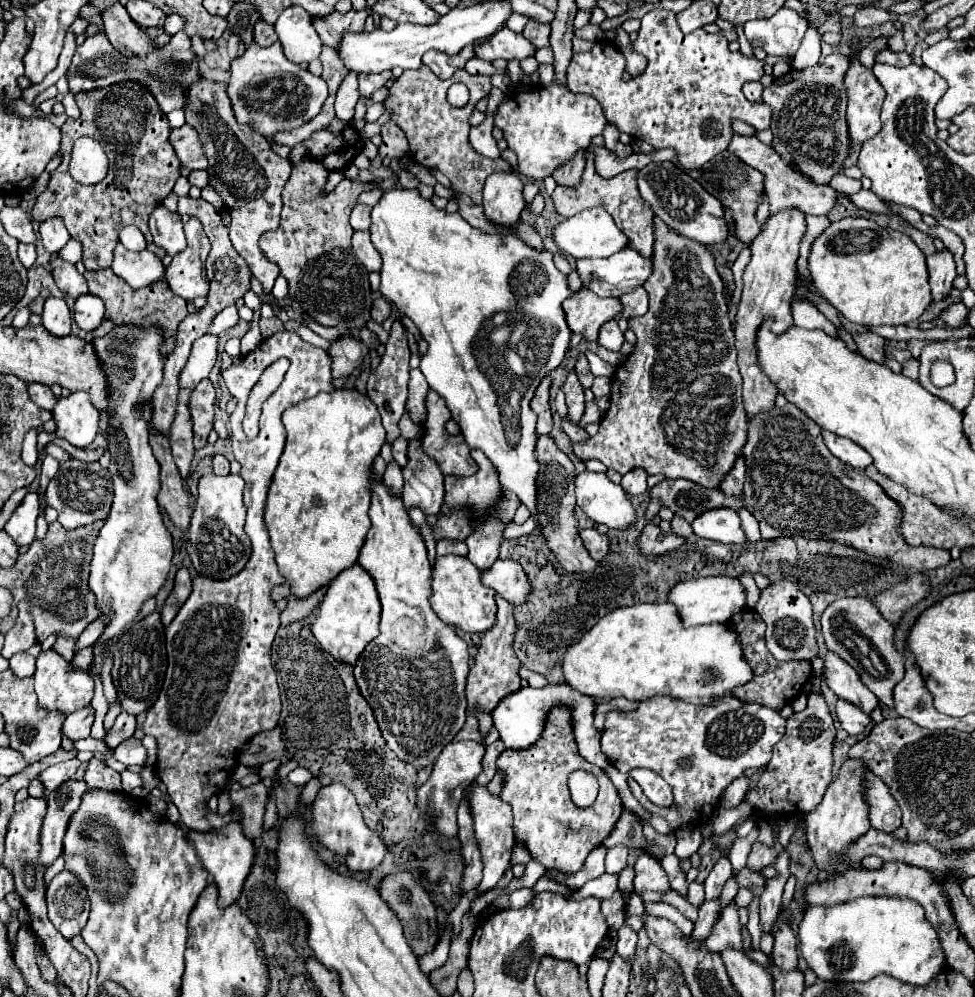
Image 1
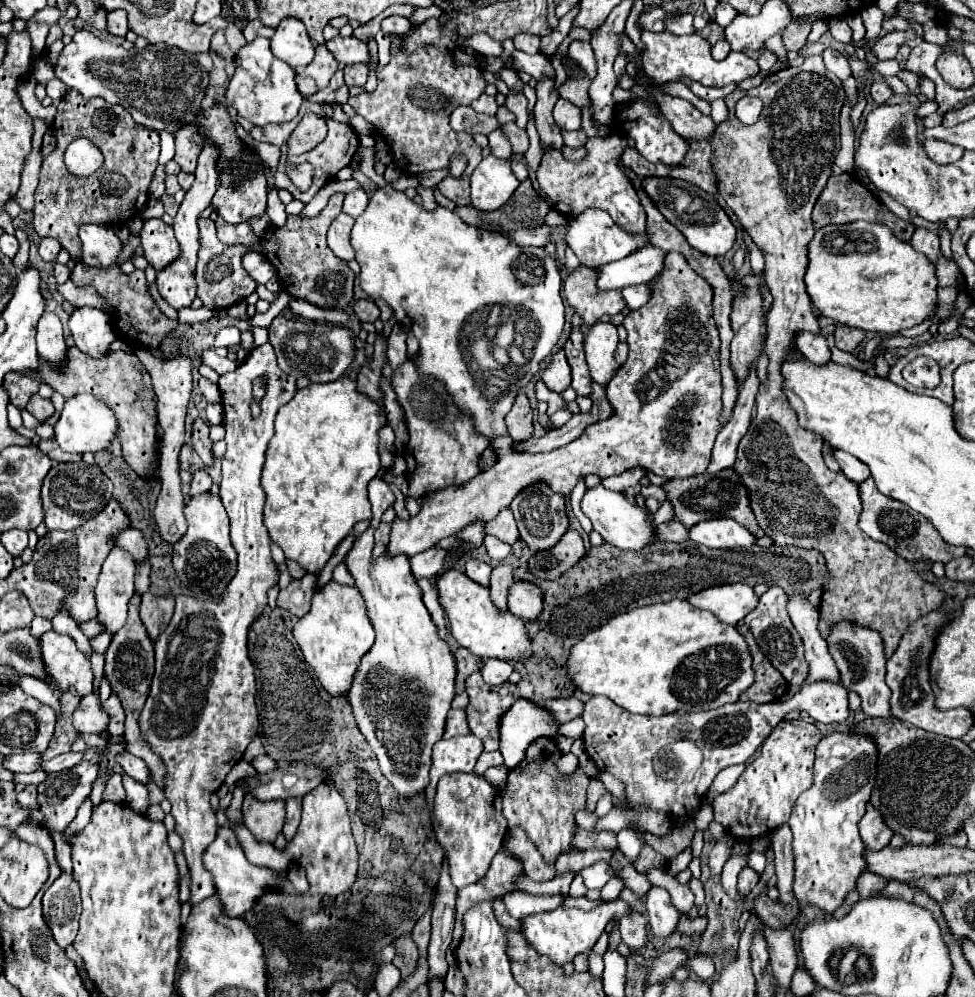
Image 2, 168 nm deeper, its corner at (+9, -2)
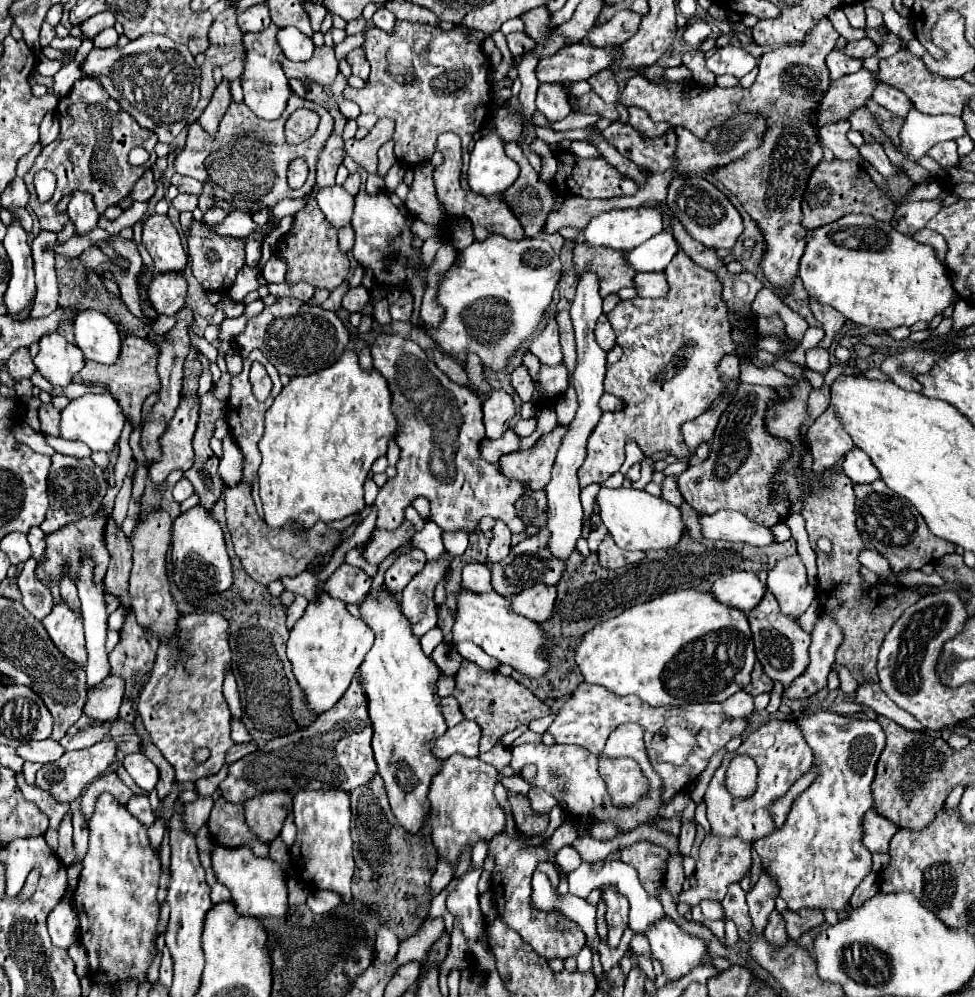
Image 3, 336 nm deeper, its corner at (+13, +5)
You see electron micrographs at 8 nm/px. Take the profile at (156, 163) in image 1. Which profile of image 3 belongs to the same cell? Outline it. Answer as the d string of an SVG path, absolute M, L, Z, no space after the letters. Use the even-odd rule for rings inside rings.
M97 77L79 79L73 85L73 89L69 91L69 95L65 95L59 101L57 117L61 121L59 137L55 141L51 141L47 147L43 147L43 151L35 159L35 165L25 175L25 183L31 193L29 205L31 205L33 213L37 215L41 229L53 231L53 233L59 233L69 219L65 213L55 211L55 203L63 195L69 195L69 191L75 191L75 189L89 191L95 197L97 211L105 213L105 209L109 205L117 205L123 197L127 197L133 191L135 181L145 173L147 167L153 167L155 157L157 157L153 151L153 147L157 143L157 135L153 135L153 131L139 127L133 119L129 121L127 117L121 117L121 113L117 117L109 117L105 113L105 89L101 87ZM133 147L143 147L149 151L151 157L145 165L131 167L127 163L127 155ZM39 169L47 169L57 177L57 189L55 189L51 201L47 201L47 203L41 203L37 199L35 187L33 187L33 175Z

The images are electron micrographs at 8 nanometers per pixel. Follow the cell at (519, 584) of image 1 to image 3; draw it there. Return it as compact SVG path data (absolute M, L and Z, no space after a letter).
M537 585L537 587L521 591L521 595L515 595L511 599L511 605L517 615L523 615L535 623L543 623L551 619L555 597L557 597L555 587Z

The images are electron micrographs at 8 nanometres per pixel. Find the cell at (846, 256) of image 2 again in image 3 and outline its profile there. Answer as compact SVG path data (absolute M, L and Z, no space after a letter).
M845 215L835 223L819 227L811 233L805 253L799 265L799 277L809 295L817 297L819 303L831 305L845 315L845 319L857 325L869 325L875 329L911 327L917 321L931 321L949 305L957 303L957 293L949 283L945 265L937 259L935 249L927 243L919 243L909 235L891 229L887 223L877 223L865 215Z

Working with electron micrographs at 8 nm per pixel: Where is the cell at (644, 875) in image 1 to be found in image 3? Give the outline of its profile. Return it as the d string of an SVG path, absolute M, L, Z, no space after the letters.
M665 917L661 923L655 923L649 929L649 943L653 957L663 965L667 981L677 981L685 977L691 969L703 963L703 955L707 953L707 941L683 933L679 925Z

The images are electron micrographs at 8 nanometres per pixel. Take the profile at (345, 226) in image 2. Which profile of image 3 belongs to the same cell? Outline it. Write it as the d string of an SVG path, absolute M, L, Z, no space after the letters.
M331 185L321 187L315 195L321 211L327 215L329 223L333 223L337 229L341 229L345 223L351 221L353 213L353 195L349 195L343 187Z

